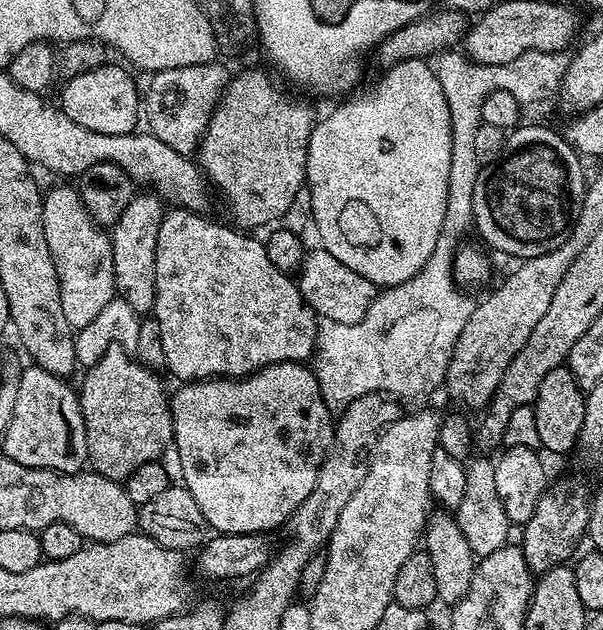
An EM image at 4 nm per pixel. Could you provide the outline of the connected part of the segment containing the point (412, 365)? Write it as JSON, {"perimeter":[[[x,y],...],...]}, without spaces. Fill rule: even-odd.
{"perimeter":[[[528,50],[522,56],[518,56],[518,60],[510,60],[506,64],[501,66],[483,66],[477,62],[469,60],[463,53],[452,54],[456,52],[444,52],[435,59],[434,69],[436,71],[436,79],[438,84],[442,84],[442,92],[446,96],[446,104],[448,105],[448,111],[450,112],[450,124],[452,125],[452,143],[450,144],[450,176],[448,177],[448,183],[446,184],[446,212],[444,213],[444,219],[442,220],[442,228],[440,229],[440,235],[436,241],[436,247],[434,252],[430,256],[430,260],[426,263],[422,269],[417,272],[409,282],[403,282],[401,286],[394,286],[391,288],[384,288],[379,291],[377,297],[373,298],[371,304],[368,306],[366,316],[362,316],[362,320],[358,320],[354,324],[338,324],[334,320],[329,318],[320,318],[316,324],[316,353],[314,355],[314,373],[318,384],[320,385],[320,391],[324,397],[324,403],[327,404],[333,411],[343,411],[345,406],[348,406],[354,400],[358,400],[362,396],[367,394],[383,394],[385,396],[391,396],[397,400],[405,400],[404,398],[424,398],[428,393],[431,392],[435,386],[439,387],[444,381],[444,373],[448,370],[448,361],[452,355],[452,349],[454,344],[458,340],[458,336],[462,332],[462,328],[466,328],[466,320],[472,314],[472,306],[470,301],[468,302],[467,293],[462,292],[461,287],[456,285],[454,276],[452,275],[452,259],[456,257],[456,251],[461,245],[463,236],[467,230],[473,229],[474,223],[472,217],[474,216],[474,184],[478,184],[478,176],[480,175],[480,161],[474,156],[474,132],[480,126],[480,109],[482,108],[482,100],[486,100],[486,96],[490,96],[490,92],[495,90],[505,90],[510,92],[510,96],[519,98],[521,103],[528,104],[528,102],[540,102],[543,98],[548,98],[557,93],[562,84],[562,80],[566,76],[566,68],[568,67],[570,58],[567,53],[555,50],[554,52],[544,52],[542,50]]]}

